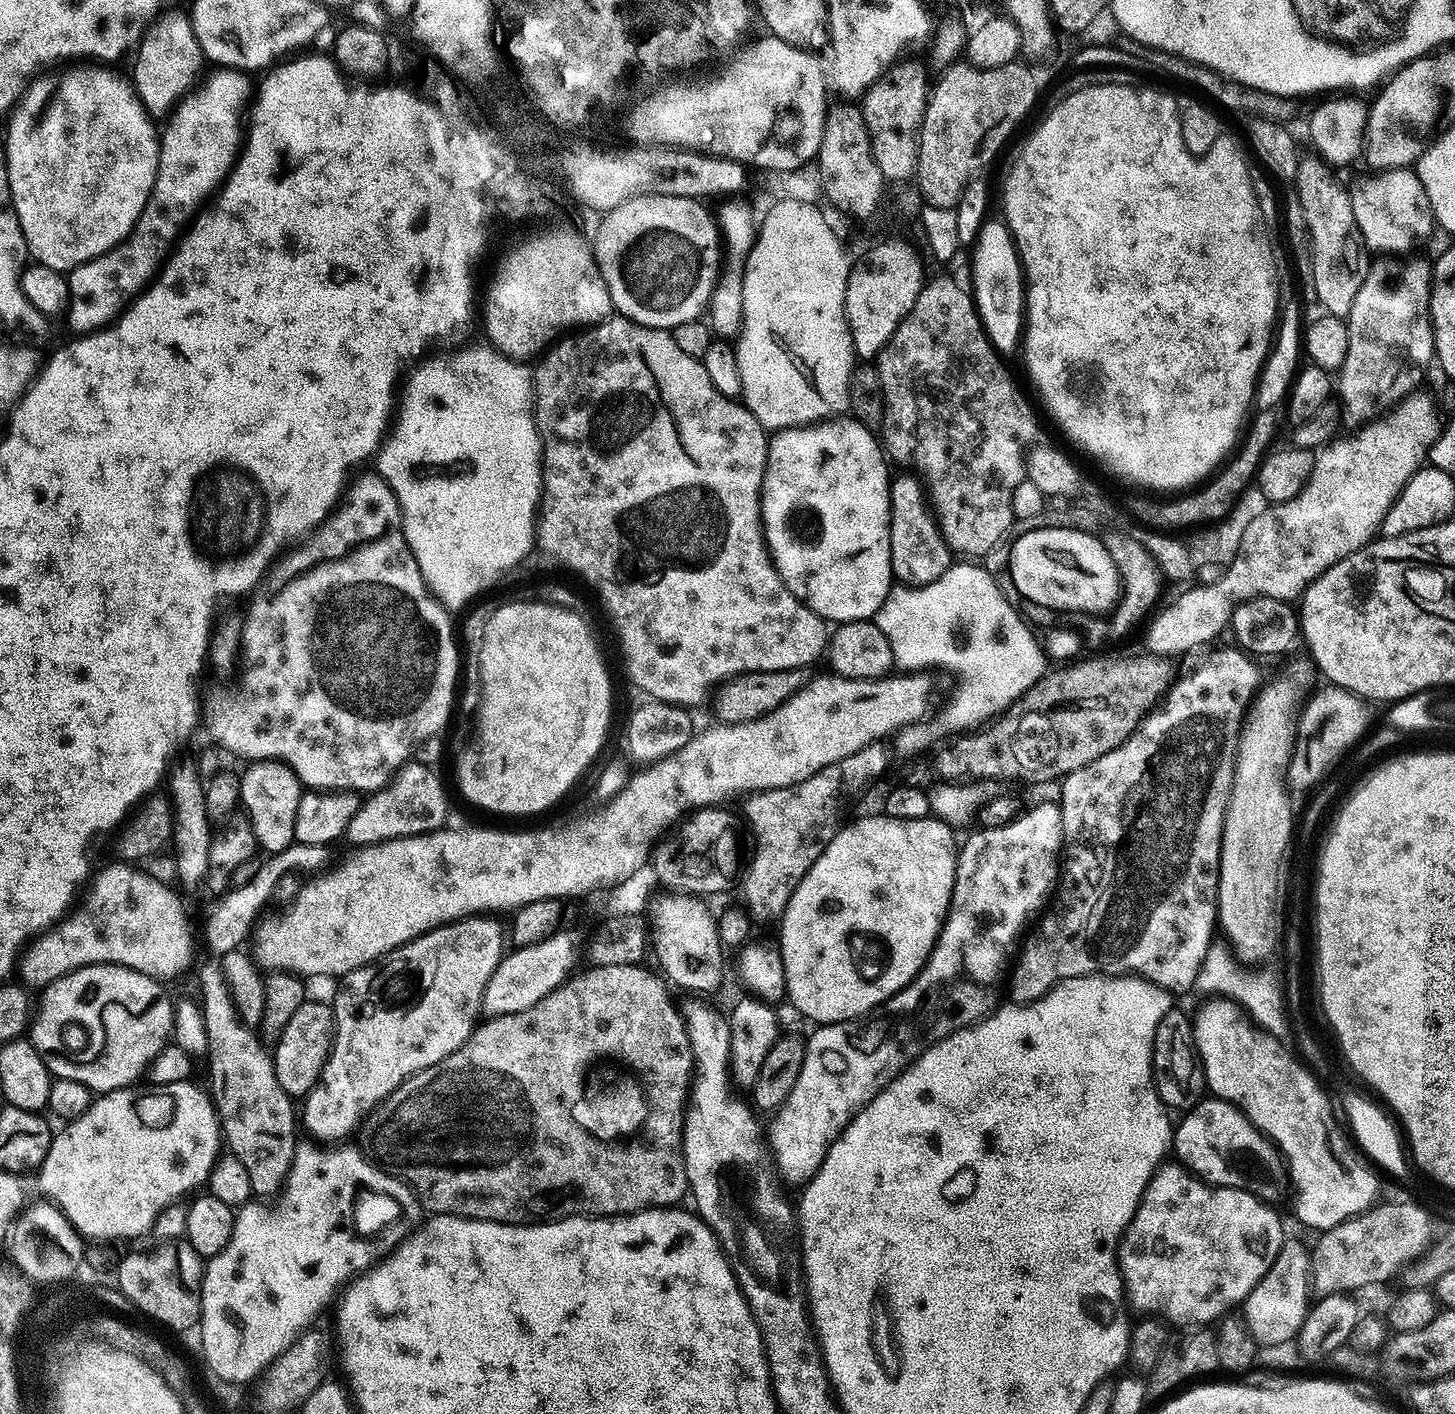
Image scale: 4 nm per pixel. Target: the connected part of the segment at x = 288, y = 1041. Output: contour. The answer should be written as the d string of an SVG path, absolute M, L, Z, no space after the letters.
M312 998L305 999L298 1010L290 1017L290 1022L279 1029L274 1048L274 1063L276 1077L293 1098L303 1098L316 1084L321 1083L324 1074L324 1063L328 1060L328 1053L332 1051L332 1038L334 1035L334 1008L331 1003L319 1004Z

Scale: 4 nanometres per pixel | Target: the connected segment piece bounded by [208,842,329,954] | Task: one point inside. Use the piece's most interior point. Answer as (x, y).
(228, 925)

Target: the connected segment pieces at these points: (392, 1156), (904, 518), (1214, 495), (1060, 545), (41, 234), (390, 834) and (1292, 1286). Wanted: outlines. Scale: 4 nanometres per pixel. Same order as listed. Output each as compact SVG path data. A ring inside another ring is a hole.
M597 963L589 972L584 972L581 976L573 975L570 978L570 1006L554 1006L554 1014L542 1014L542 1018L538 1014L538 1028L488 1028L483 1022L477 1023L476 1027L472 1029L470 1038L462 1047L454 1050L454 1054L442 1058L442 1062L414 1074L406 1082L402 1082L386 1097L384 1103L379 1105L378 1110L373 1111L363 1121L362 1132L368 1135L367 1155L383 1171L408 1185L412 1193L415 1194L416 1199L419 1200L420 1207L425 1213L437 1216L461 1216L467 1220L493 1220L499 1224L523 1224L529 1218L543 1218L548 1222L559 1220L566 1216L607 1218L610 1216L627 1216L630 1212L644 1212L647 1208L667 1208L679 1205L681 1203L680 1199L683 1196L685 1199L688 1192L688 1179L684 1169L682 1145L684 1142L684 1117L690 1104L690 1085L694 1079L694 1053L692 1043L688 1037L688 1026L685 1017L680 1017L680 1012L676 1009L676 1004L672 1001L671 994L668 993L669 985L666 983L665 977L655 971L652 973L650 969L644 967L640 964L602 966Z
M893 475L888 493L892 517L890 518L890 550L892 551L892 575L901 585L919 586L938 579L954 563L954 553L944 540L937 517L930 507L925 485L921 477Z
M1276 408L1259 409L1243 435L1235 453L1236 458L1231 457L1214 477L1211 477L1202 487L1191 491L1188 494L1190 496L1178 500L1170 498L1167 499L1170 500L1168 502L1150 502L1146 498L1132 498L1127 503L1125 502L1125 509L1136 522L1160 530L1168 528L1164 527L1165 525L1184 528L1200 522L1202 523L1198 525L1212 524L1225 519L1244 489L1251 485L1259 471L1261 461L1272 446L1270 444L1278 428L1278 413Z
M1075 527L1034 529L1017 536L1009 555L1007 575L1029 604L1053 608L1057 613L1074 611L1104 614L1122 595L1122 576L1105 543Z
M94 66L98 68L76 68L64 76L64 82L56 92L48 113L33 126L29 132L14 132L6 146L8 170L8 188L10 195L10 206L16 211L16 222L19 235L28 243L28 252L35 263L45 264L63 274L71 273L73 268L85 264L88 260L94 260L99 256L111 251L116 245L127 240L133 228L140 221L148 200L152 197L152 188L156 185L156 175L160 169L160 136L158 128L154 125L153 117L148 115L144 109L144 103L140 101L140 95L135 87L127 79L124 80L108 66Z
M417 762L405 764L388 787L369 795L361 803L354 818L350 820L346 840L357 846L367 846L443 829L444 819L448 816L448 792L436 774L433 769Z
M1285 1239L1280 1252L1274 1258L1270 1270L1258 1282L1242 1305L1244 1323L1252 1332L1257 1345L1286 1344L1295 1341L1300 1334L1310 1307L1310 1252L1300 1240Z

